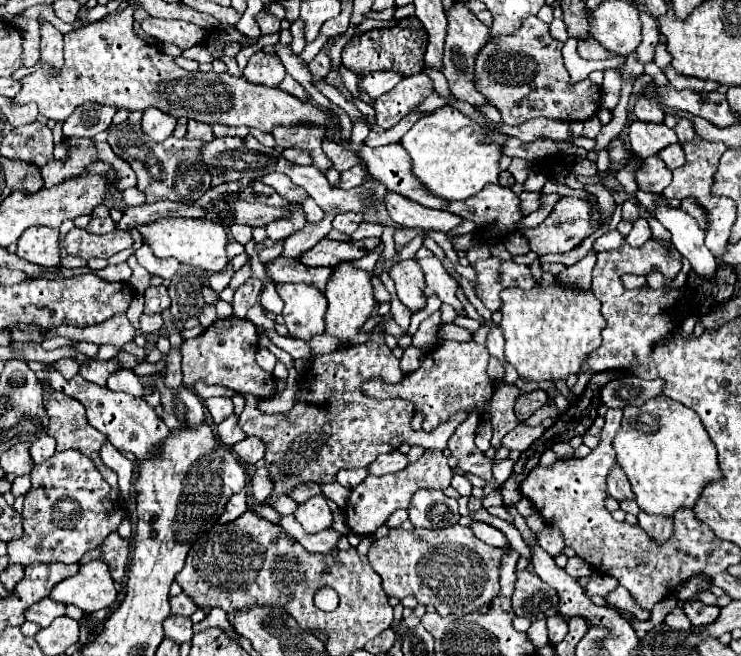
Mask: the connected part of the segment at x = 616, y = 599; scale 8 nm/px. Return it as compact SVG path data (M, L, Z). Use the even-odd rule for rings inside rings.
M618 587L616 591L612 591L612 593L606 597L606 601L608 601L610 605L618 607L618 609L628 609L628 611L634 613L636 619L640 619L640 621L644 621L644 619L650 617L650 611L642 611L642 609L634 603L634 599L630 597L630 593L628 593L624 587Z

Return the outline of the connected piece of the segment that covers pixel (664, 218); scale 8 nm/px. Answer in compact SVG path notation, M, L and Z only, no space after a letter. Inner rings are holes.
M658 201L656 219L672 233L674 247L690 261L692 269L702 279L714 279L718 263L710 249L704 245L704 231L698 227L696 219L682 209L672 209L664 201Z

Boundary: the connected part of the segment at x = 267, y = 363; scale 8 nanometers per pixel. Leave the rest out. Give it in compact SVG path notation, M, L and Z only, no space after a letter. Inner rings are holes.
M258 349L258 353L256 353L256 363L258 363L264 371L272 373L272 371L274 371L274 365L276 365L276 357L274 357L268 349Z

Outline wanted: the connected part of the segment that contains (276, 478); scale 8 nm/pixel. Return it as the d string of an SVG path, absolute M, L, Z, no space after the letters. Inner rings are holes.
M372 337L366 343L354 345L352 349L346 351L332 351L328 355L320 355L312 361L312 367L300 375L300 395L298 403L292 411L284 415L264 415L256 409L258 397L254 395L244 395L246 397L246 407L240 415L240 427L244 433L256 435L264 441L266 445L266 469L270 471L274 489L270 493L270 499L278 499L282 495L288 495L294 487L308 483L308 481L336 481L336 473L340 469L356 469L356 467L366 467L372 463L380 453L390 453L396 451L402 443L408 445L420 445L424 449L446 449L446 443L450 435L454 433L456 425L466 419L466 413L460 411L448 419L446 425L440 425L434 433L426 431L414 431L410 421L414 417L414 403L406 399L372 399L362 391L362 385L374 377L384 379L386 383L400 383L404 379L404 373L400 369L400 361L392 355L392 349L384 343L382 337Z

